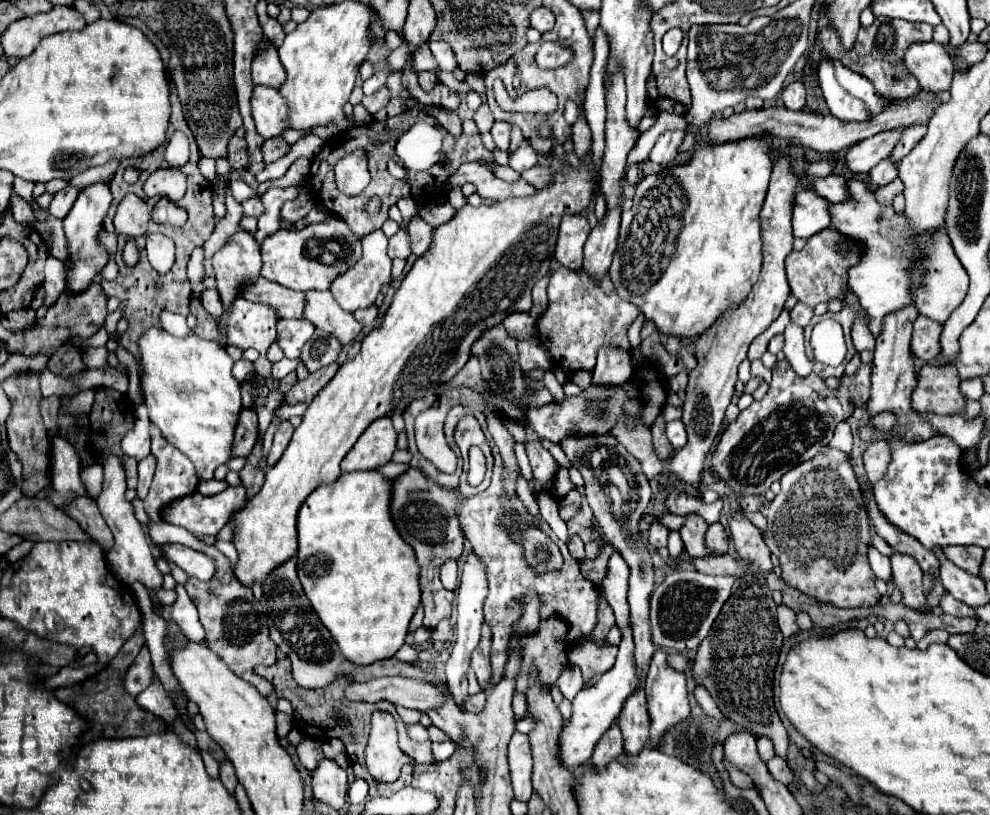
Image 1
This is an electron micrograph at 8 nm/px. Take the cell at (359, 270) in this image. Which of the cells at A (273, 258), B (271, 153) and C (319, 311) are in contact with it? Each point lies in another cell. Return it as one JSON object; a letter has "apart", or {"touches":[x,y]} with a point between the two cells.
{"A":{"touches":[350,266]},"B":"apart","C":{"touches":[339,304]}}

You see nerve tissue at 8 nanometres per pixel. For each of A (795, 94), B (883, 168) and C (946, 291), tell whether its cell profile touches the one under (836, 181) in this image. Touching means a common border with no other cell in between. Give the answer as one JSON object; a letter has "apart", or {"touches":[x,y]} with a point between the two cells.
{"A":"apart","B":"apart","C":{"touches":[847,192]}}

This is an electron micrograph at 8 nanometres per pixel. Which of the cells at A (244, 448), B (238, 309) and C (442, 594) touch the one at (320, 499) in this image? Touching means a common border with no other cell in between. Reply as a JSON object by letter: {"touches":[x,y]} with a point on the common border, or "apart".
{"A":"apart","B":"apart","C":{"touches":[404,541]}}

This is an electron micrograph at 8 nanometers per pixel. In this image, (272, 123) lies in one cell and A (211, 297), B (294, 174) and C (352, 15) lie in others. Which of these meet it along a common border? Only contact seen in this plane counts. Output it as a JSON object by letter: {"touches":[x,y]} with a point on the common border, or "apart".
{"A":"apart","B":"apart","C":{"touches":[286,106]}}

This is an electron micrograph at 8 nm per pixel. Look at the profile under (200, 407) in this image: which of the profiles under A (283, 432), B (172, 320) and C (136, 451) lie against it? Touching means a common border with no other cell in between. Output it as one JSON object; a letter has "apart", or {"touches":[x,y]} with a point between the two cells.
{"A":"apart","B":{"touches":[174,334]},"C":{"touches":[147,413]}}

